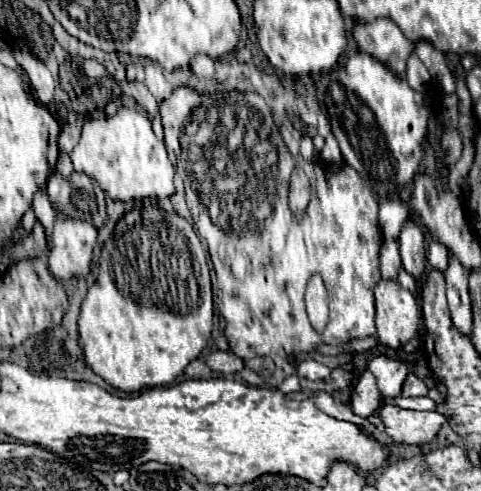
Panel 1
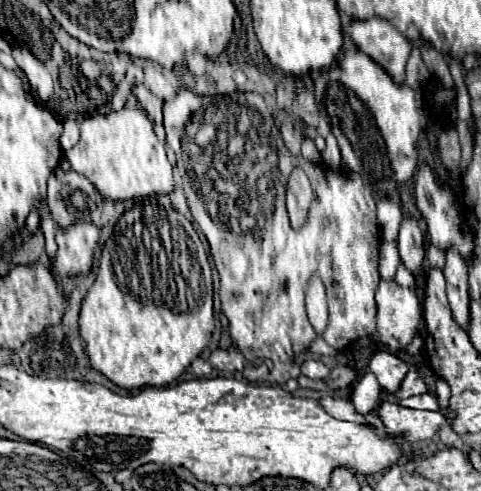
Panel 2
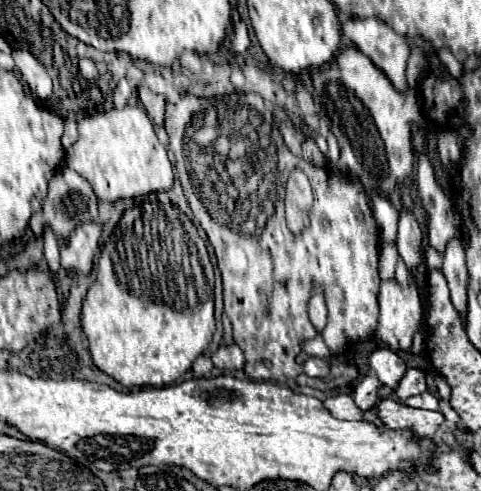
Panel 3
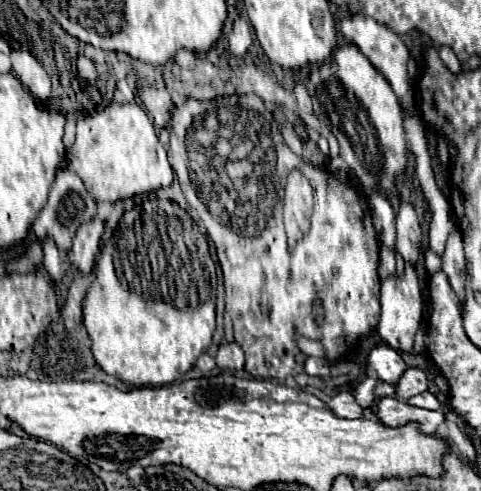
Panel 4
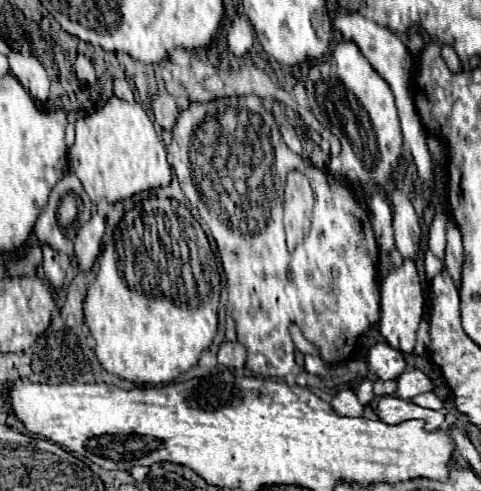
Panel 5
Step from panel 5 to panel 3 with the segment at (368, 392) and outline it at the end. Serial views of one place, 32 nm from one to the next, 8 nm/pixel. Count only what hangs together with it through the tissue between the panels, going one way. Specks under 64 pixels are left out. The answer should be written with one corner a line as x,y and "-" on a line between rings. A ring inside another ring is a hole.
368,374
362,382
356,384
352,396
354,396
354,402
356,402
356,406
360,410
370,410
372,406
376,406
376,402
378,402
378,394
376,394
378,386
380,386
380,382
372,374

